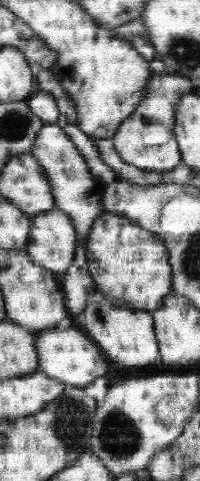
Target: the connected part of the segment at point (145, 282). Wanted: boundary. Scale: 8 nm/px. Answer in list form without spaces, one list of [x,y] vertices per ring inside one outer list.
[[[116,211],[102,212],[93,222],[93,228],[89,230],[85,255],[90,276],[96,284],[94,290],[110,294],[116,300],[126,300],[130,306],[156,311],[163,305],[166,296],[173,292],[173,267],[169,263],[169,250],[165,247],[164,239],[158,232],[147,230],[138,222]]]

